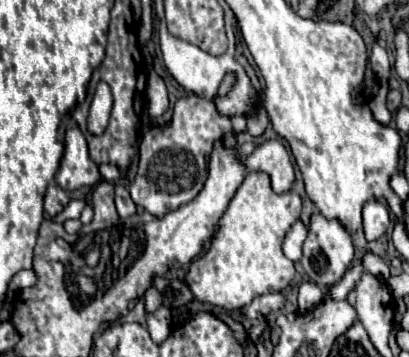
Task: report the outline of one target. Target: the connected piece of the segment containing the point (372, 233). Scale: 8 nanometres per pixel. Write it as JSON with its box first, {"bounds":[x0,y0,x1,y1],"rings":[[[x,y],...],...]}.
{"bounds":[362,198,390,240],"rings":[[[376,198],[368,200],[364,204],[362,210],[362,218],[364,218],[364,234],[366,240],[376,240],[380,236],[384,236],[384,232],[390,226],[390,212],[388,206]]]}

